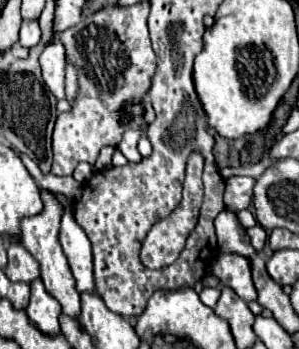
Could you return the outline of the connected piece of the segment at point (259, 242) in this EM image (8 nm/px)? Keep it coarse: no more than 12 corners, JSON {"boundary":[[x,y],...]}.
{"boundary":[[257,224],[246,230],[250,243],[259,252],[266,243],[266,231]]}

